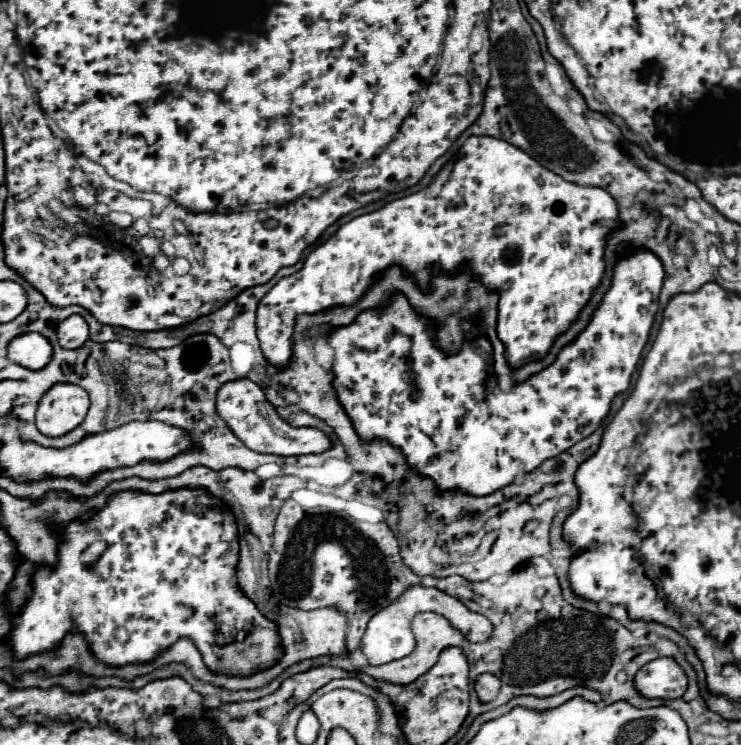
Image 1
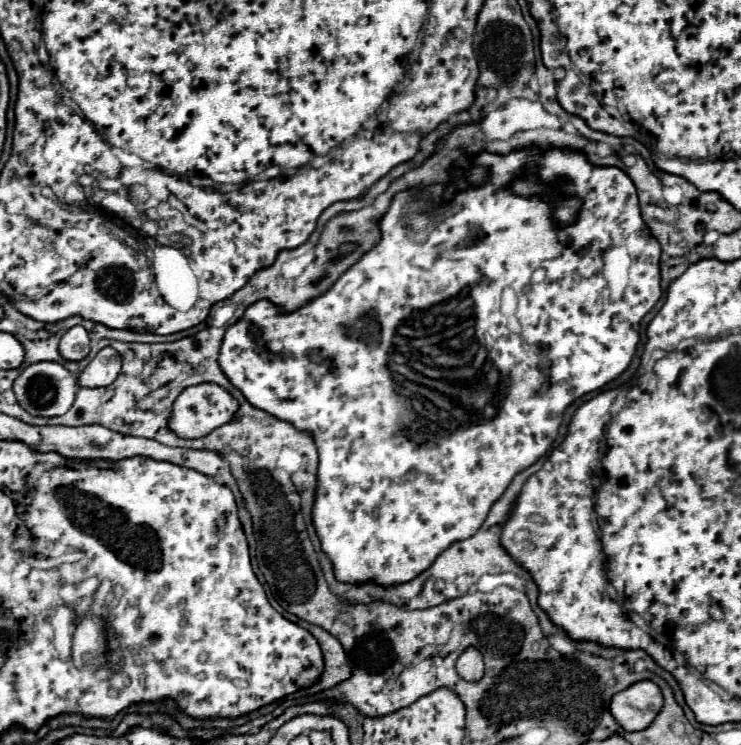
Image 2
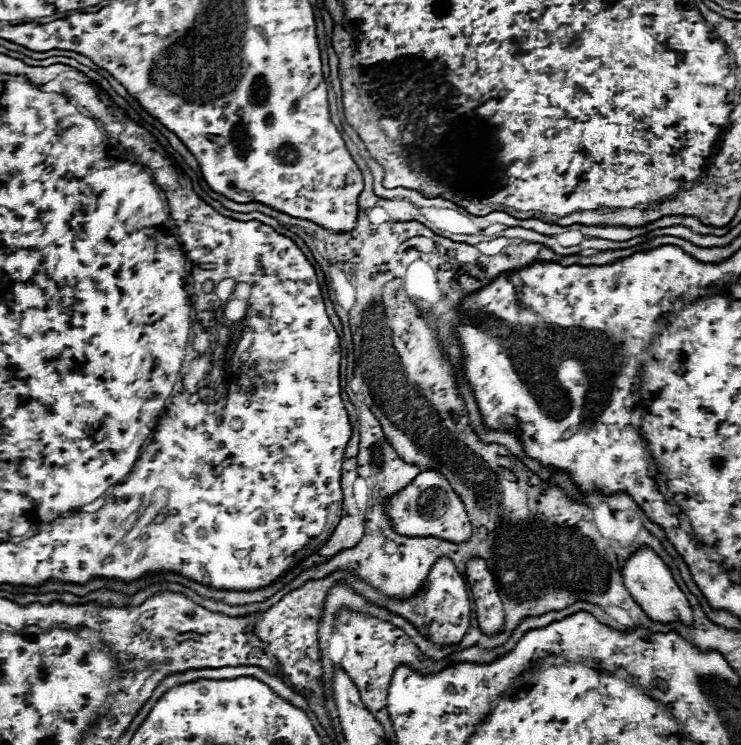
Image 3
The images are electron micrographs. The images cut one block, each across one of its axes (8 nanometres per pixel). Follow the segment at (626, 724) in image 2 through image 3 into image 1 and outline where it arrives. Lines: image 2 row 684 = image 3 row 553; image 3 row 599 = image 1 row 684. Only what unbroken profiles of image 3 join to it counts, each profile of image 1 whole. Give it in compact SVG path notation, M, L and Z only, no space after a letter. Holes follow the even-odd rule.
M658 658L642 666L634 678L634 688L644 698L674 700L686 692L686 674L672 658Z

